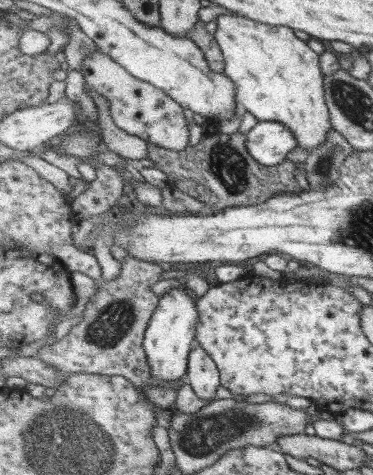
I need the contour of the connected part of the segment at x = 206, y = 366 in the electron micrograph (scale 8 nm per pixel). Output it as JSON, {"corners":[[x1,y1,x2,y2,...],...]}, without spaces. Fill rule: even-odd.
{"corners":[[195,343,188,359,188,382,197,392,197,397,211,399,217,395,217,389,222,386,220,371,216,361]]}

